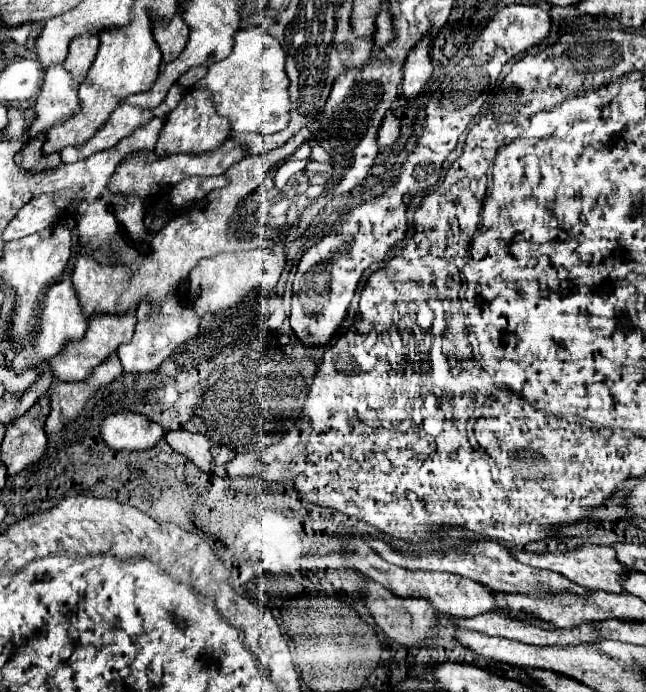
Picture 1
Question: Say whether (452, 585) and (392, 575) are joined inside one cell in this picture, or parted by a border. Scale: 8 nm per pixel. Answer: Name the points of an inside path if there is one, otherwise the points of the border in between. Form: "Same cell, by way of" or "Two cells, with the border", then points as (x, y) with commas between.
Same cell, by way of (420, 585)

